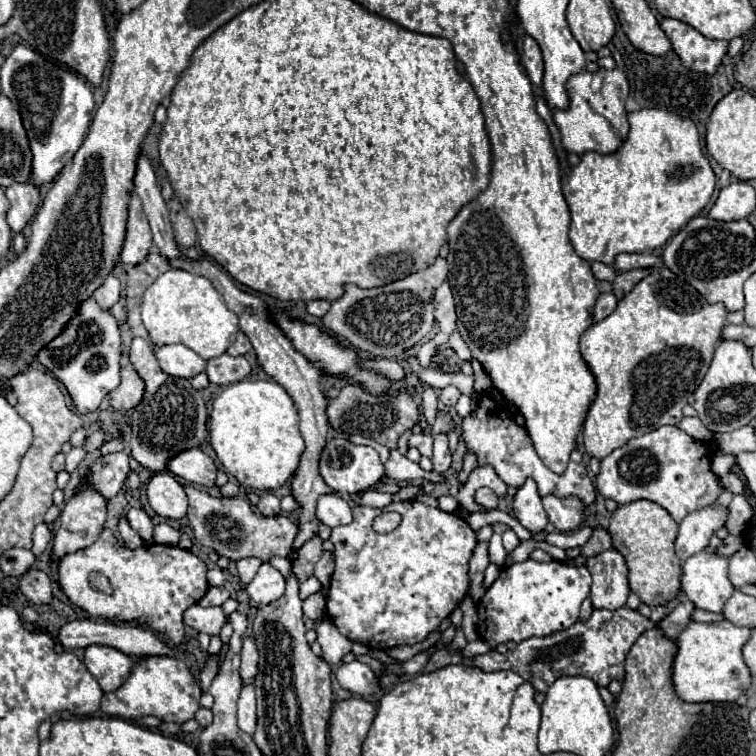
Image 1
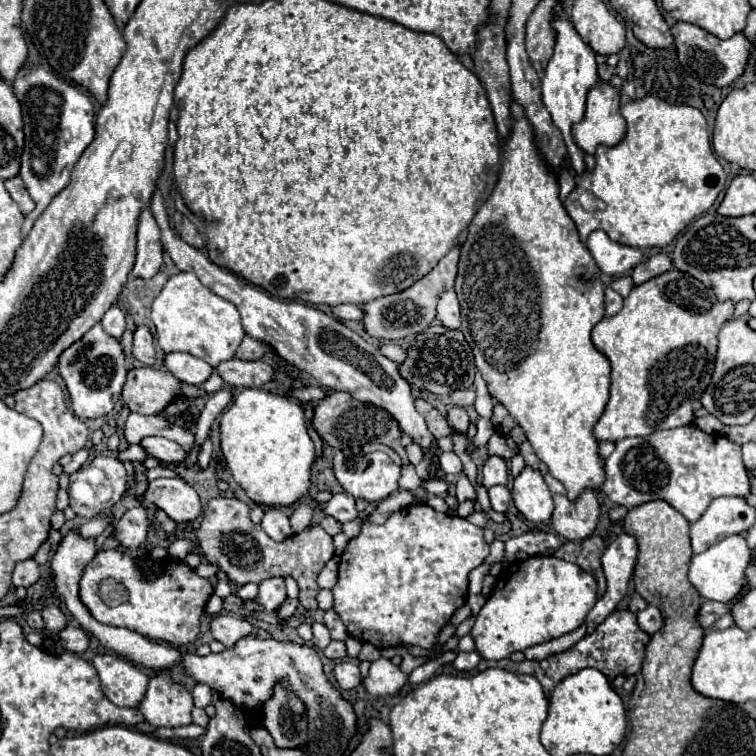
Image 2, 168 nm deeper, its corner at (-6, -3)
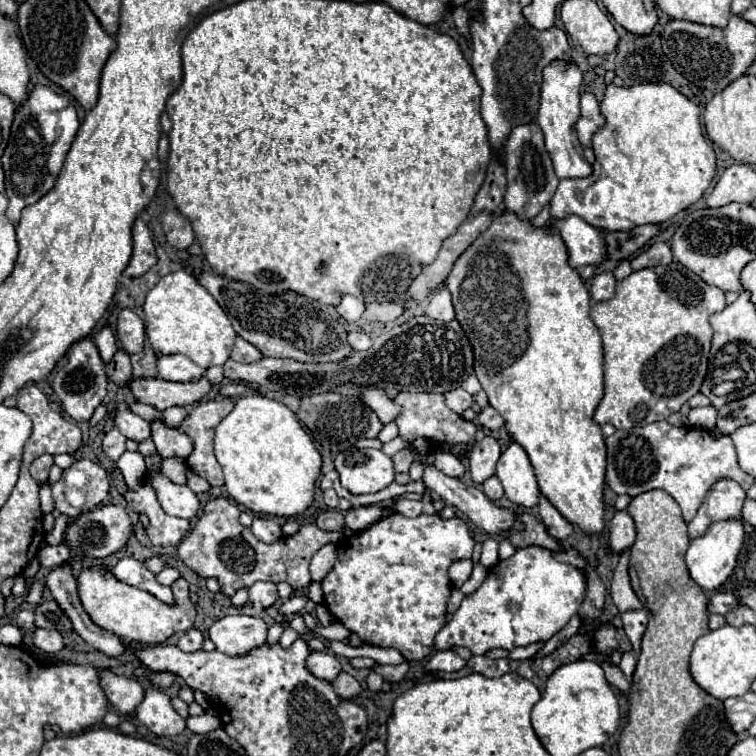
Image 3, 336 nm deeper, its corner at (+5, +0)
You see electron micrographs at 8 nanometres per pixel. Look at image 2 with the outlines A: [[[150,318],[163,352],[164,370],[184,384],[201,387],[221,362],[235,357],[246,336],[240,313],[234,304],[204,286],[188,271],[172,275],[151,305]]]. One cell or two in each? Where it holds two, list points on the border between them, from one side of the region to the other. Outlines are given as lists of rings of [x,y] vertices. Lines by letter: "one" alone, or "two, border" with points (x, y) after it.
A: two, border (165, 354), (169, 351), (185, 351), (207, 361), (215, 368)

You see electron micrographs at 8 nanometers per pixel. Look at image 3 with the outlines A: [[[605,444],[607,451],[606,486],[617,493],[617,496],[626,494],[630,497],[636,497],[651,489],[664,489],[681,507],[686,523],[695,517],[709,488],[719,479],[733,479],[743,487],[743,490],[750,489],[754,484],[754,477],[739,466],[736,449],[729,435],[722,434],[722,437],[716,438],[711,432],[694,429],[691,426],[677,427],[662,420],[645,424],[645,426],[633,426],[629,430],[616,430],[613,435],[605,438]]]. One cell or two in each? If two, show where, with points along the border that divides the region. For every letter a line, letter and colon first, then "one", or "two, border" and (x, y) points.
A: one

